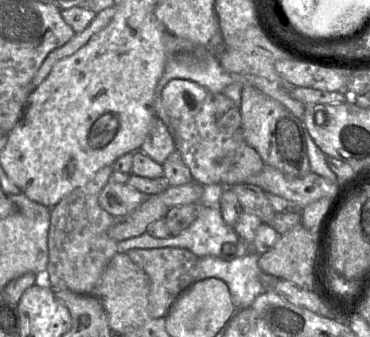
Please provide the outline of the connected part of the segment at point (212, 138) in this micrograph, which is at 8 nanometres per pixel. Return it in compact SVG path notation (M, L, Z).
M173 79L165 85L161 96L156 97L155 91L154 114L167 125L175 143L175 151L180 154L183 162L189 168L193 180L203 186L220 184L222 175L232 166L232 154L245 141L241 127L233 133L227 133L221 131L216 125L214 94L193 81Z

